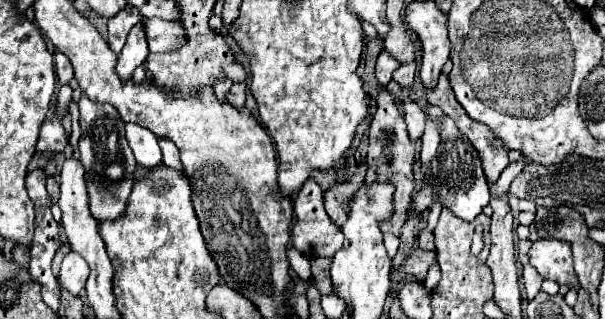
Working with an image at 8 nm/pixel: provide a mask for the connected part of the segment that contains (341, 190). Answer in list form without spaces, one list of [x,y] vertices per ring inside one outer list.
[[[360,161],[356,173],[350,173],[342,179],[338,179],[328,191],[324,191],[324,207],[330,219],[342,227],[346,223],[346,213],[348,213],[348,201],[352,199],[354,191],[364,183],[368,163]]]

